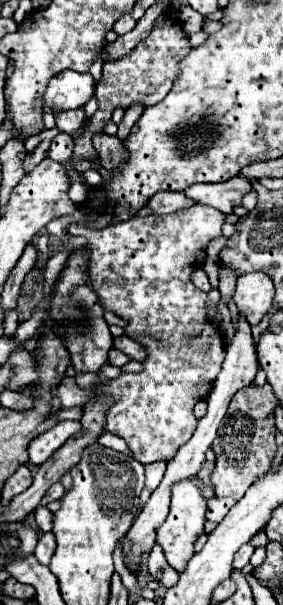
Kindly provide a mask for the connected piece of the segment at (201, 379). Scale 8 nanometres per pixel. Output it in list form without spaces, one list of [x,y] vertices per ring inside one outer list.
[[[195,204],[167,216],[135,216],[127,222],[107,226],[103,230],[89,230],[77,222],[73,222],[69,228],[73,236],[87,238],[91,250],[91,288],[95,290],[101,306],[127,320],[127,336],[147,346],[143,372],[121,374],[119,378],[109,380],[97,388],[97,392],[107,392],[115,400],[107,412],[105,430],[121,436],[129,444],[133,458],[143,464],[151,464],[161,458],[171,460],[179,446],[183,446],[193,436],[193,430],[197,428],[193,406],[207,396],[225,358],[223,336],[219,328],[207,318],[207,294],[197,290],[191,282],[193,270],[203,266],[207,244],[221,236],[223,222],[225,214],[219,210],[205,204]]]

